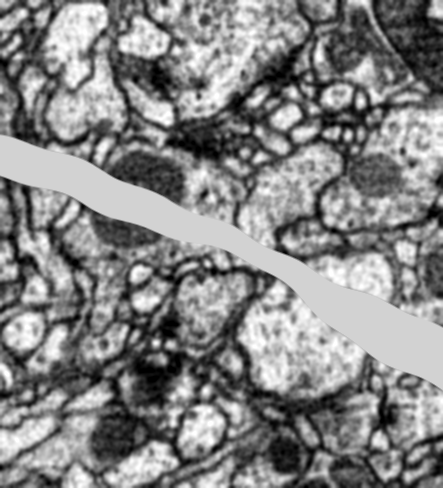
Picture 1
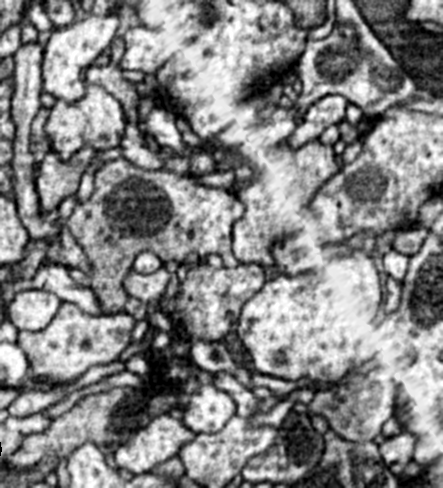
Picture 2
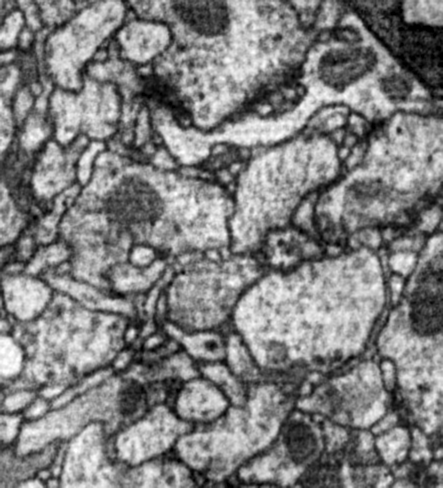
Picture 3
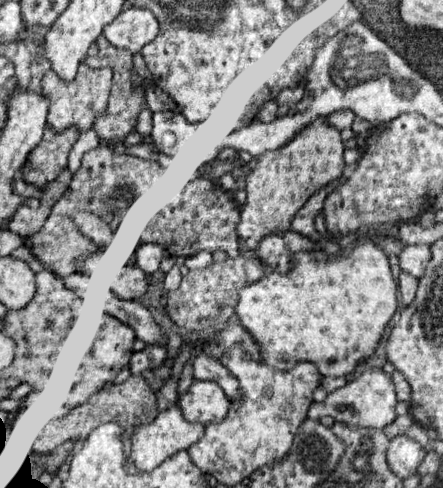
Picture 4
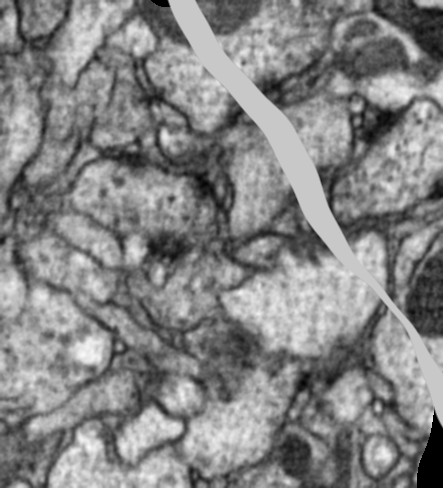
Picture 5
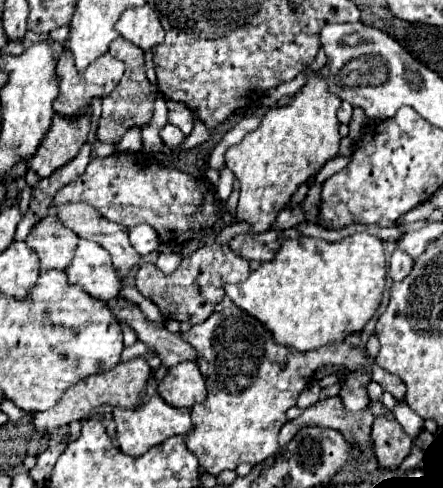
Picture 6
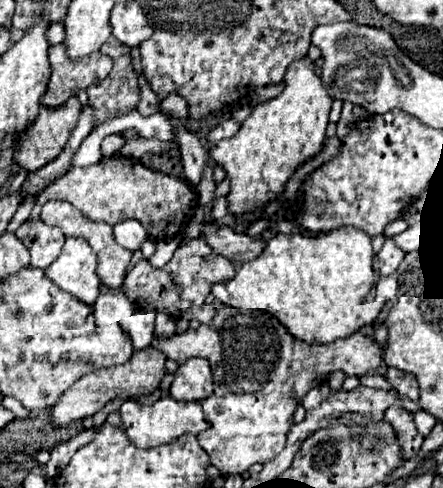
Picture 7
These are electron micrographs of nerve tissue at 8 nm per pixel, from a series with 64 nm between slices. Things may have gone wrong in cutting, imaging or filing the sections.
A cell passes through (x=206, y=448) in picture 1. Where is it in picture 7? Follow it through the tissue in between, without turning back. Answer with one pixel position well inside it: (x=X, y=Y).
(x=193, y=380)

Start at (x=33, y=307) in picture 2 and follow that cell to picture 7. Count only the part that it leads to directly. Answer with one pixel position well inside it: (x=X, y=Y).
(x=6, y=254)

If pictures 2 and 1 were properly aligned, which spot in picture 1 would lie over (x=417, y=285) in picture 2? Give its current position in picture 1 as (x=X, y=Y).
(x=431, y=264)

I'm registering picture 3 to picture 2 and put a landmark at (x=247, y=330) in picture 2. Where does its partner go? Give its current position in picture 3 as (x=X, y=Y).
(x=244, y=326)

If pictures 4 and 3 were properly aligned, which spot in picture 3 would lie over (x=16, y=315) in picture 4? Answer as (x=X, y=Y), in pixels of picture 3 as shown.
(x=25, y=321)

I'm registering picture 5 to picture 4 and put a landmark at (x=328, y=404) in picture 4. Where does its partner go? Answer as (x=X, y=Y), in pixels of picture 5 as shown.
(x=308, y=404)

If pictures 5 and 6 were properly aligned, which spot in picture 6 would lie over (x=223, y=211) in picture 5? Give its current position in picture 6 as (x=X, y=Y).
(x=229, y=207)

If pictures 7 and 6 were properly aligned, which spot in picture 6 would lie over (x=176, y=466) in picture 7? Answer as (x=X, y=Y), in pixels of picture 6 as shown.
(x=164, y=466)

